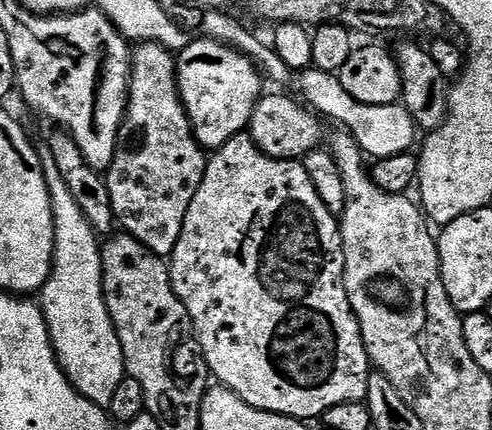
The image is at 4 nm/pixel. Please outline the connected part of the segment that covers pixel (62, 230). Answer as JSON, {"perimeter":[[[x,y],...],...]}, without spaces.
{"perimeter":[[[43,156],[41,157],[41,168],[45,172],[45,184],[49,188],[49,196],[51,197],[55,239],[53,240],[51,271],[37,301],[43,308],[45,324],[59,361],[59,367],[65,372],[67,379],[71,381],[71,387],[77,392],[81,392],[93,404],[107,408],[110,401],[113,400],[117,386],[125,377],[125,371],[123,369],[121,340],[113,328],[111,313],[105,304],[105,296],[103,295],[101,238],[91,227],[89,220],[85,220],[85,212],[81,212],[77,199],[69,193],[69,188],[65,185],[65,180],[62,178],[56,162],[49,156]]]}

